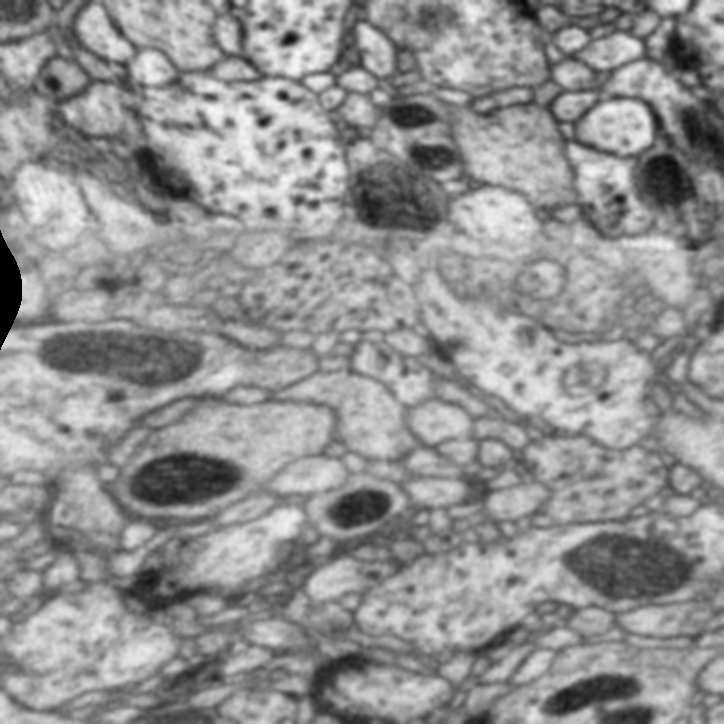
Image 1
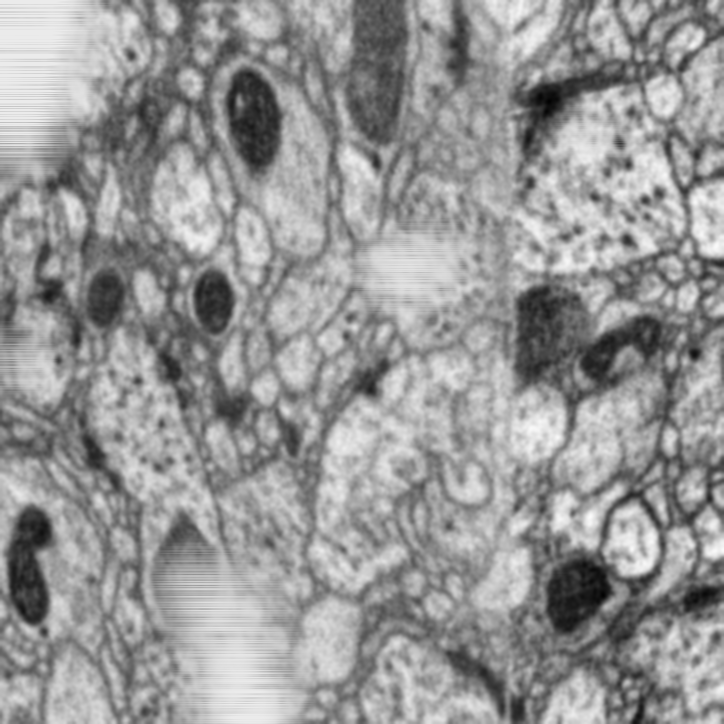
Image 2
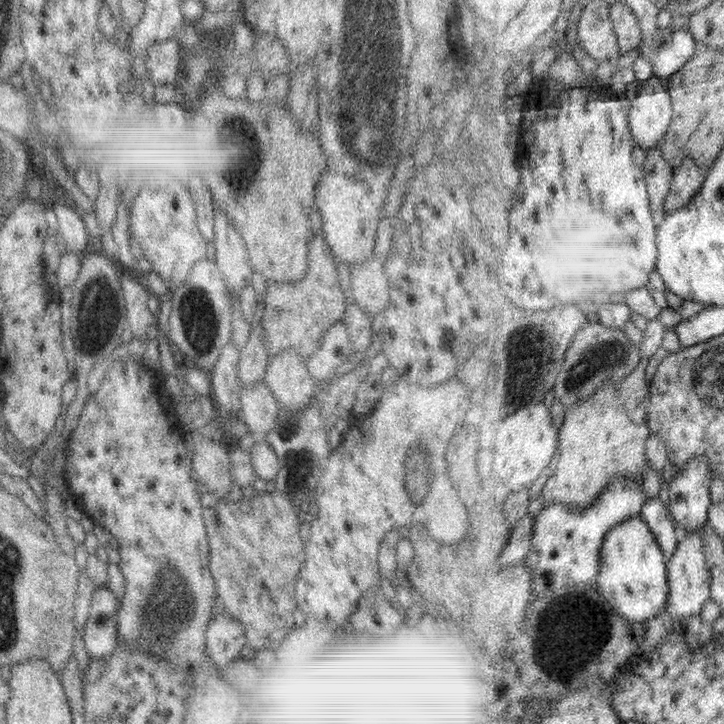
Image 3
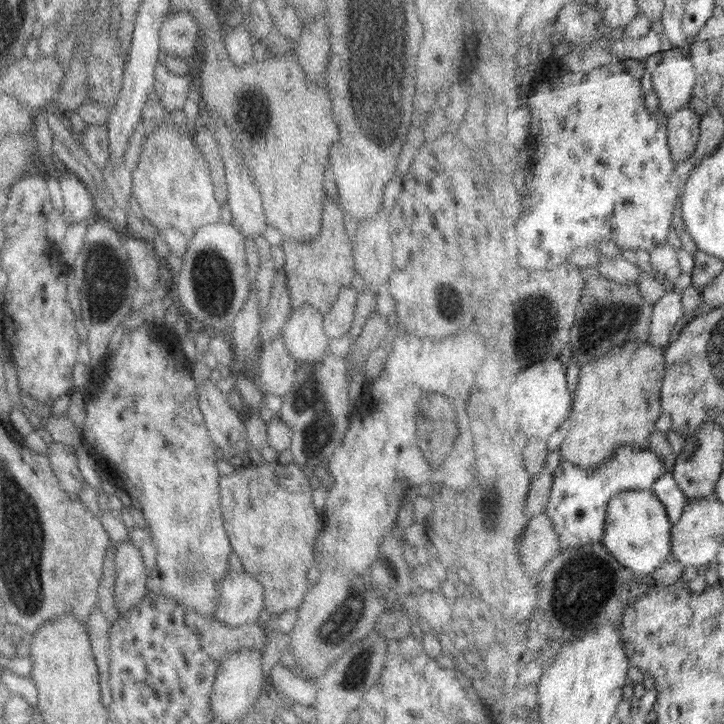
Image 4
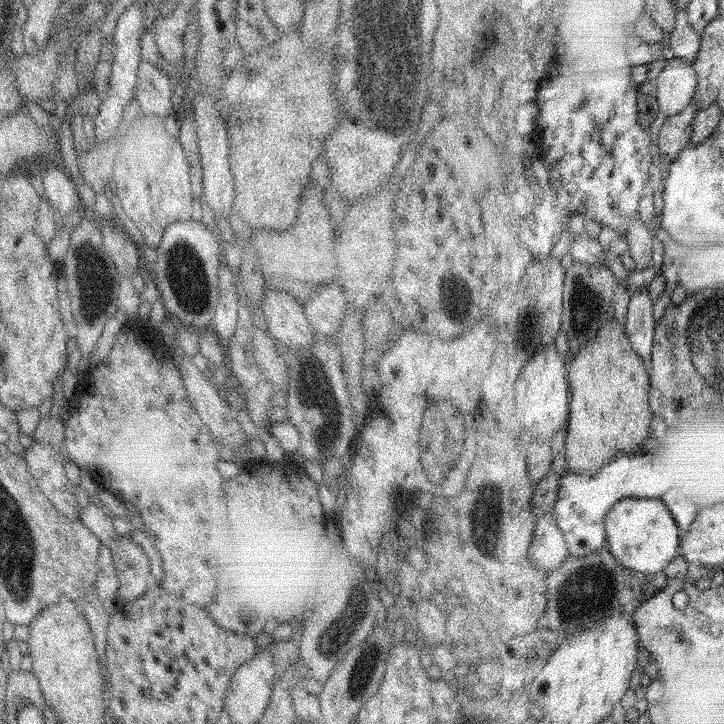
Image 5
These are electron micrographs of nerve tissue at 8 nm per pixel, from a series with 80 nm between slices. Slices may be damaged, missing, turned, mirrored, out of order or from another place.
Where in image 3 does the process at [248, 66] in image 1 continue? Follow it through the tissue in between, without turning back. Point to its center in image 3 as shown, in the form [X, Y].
[659, 175]

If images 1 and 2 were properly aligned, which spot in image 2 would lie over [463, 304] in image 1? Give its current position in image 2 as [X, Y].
[431, 407]

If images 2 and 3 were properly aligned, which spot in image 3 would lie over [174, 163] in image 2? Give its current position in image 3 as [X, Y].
[163, 196]

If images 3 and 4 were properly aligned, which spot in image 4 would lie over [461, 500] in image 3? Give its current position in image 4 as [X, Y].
[478, 458]

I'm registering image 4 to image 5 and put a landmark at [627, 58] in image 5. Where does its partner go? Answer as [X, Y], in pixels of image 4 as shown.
[624, 54]

